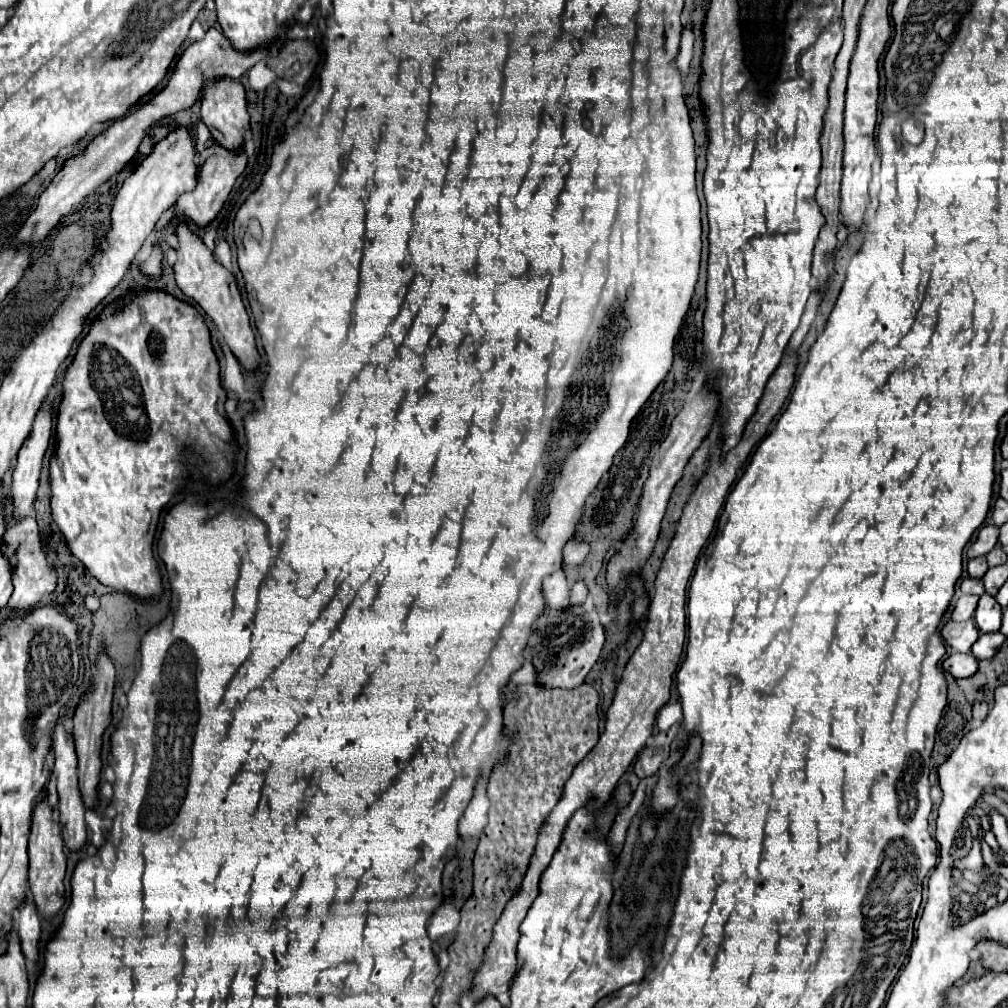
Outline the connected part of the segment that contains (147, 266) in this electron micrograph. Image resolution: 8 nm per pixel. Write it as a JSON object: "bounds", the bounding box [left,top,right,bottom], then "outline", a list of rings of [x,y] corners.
{"bounds":[141,247,163,277],"outline":[[[153,247],[153,253],[141,263],[141,271],[149,277],[159,277],[161,275],[161,259],[163,259],[161,249]]]}

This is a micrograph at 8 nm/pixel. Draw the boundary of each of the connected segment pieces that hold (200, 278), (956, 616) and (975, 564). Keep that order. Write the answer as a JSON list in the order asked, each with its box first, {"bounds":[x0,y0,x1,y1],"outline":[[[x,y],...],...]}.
[{"bounds":[173,221,259,369],"outline":[[[181,221],[177,223],[175,227],[175,235],[177,235],[177,241],[179,241],[179,247],[177,247],[177,261],[173,265],[173,271],[175,271],[175,279],[177,279],[177,285],[181,287],[181,291],[195,299],[203,311],[217,323],[217,329],[221,331],[225,343],[229,345],[229,349],[235,353],[235,357],[239,359],[239,363],[247,369],[251,367],[257,367],[259,365],[259,353],[257,353],[257,347],[255,347],[255,335],[251,331],[251,325],[249,325],[249,315],[245,311],[245,305],[243,305],[243,299],[241,299],[241,293],[237,289],[237,283],[235,283],[235,277],[231,271],[227,271],[213,255],[213,251],[203,243],[203,239],[189,227],[189,223]]]},{"bounds":[951,595,979,621],"outline":[[[961,595],[961,599],[957,601],[955,609],[951,611],[951,619],[953,621],[967,621],[973,617],[975,607],[977,607],[979,597],[977,595]]]},{"bounds":[967,557,989,577],"outline":[[[977,557],[977,559],[971,559],[971,561],[967,563],[967,573],[969,573],[969,577],[983,577],[987,569],[989,569],[989,567],[987,567],[985,557]]]}]

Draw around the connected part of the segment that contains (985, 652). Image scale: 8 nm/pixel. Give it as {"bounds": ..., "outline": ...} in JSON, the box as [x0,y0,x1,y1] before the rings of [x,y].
{"bounds":[971,631,1005,659],"outline":[[[999,631],[997,633],[981,633],[977,643],[973,643],[971,653],[975,659],[989,659],[997,653],[997,649],[1001,647],[1003,641],[1005,641],[1005,635],[1001,635]]]}

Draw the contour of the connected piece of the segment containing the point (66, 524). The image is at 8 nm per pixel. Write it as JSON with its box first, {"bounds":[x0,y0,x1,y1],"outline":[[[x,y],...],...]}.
{"bounds":[49,289,231,597],"outline":[[[141,289],[139,293],[129,293],[117,303],[107,305],[95,319],[89,323],[89,333],[81,339],[79,349],[71,361],[71,365],[65,371],[63,379],[63,399],[57,411],[57,447],[55,455],[49,461],[49,485],[51,485],[51,515],[61,533],[65,535],[67,547],[71,553],[83,561],[83,565],[89,569],[93,577],[97,577],[103,585],[123,591],[129,595],[137,597],[151,597],[151,595],[161,595],[161,575],[157,571],[157,563],[153,559],[153,539],[155,539],[155,525],[159,521],[161,509],[171,501],[175,491],[181,487],[183,477],[185,477],[185,465],[183,459],[179,457],[179,451],[189,445],[197,447],[197,455],[207,463],[203,473],[213,481],[219,483],[231,475],[231,465],[227,461],[227,451],[229,451],[229,439],[231,439],[231,427],[225,419],[225,389],[219,383],[219,363],[211,347],[209,339],[209,329],[203,321],[203,317],[197,313],[197,309],[187,303],[179,301],[167,291],[161,289]]]}

